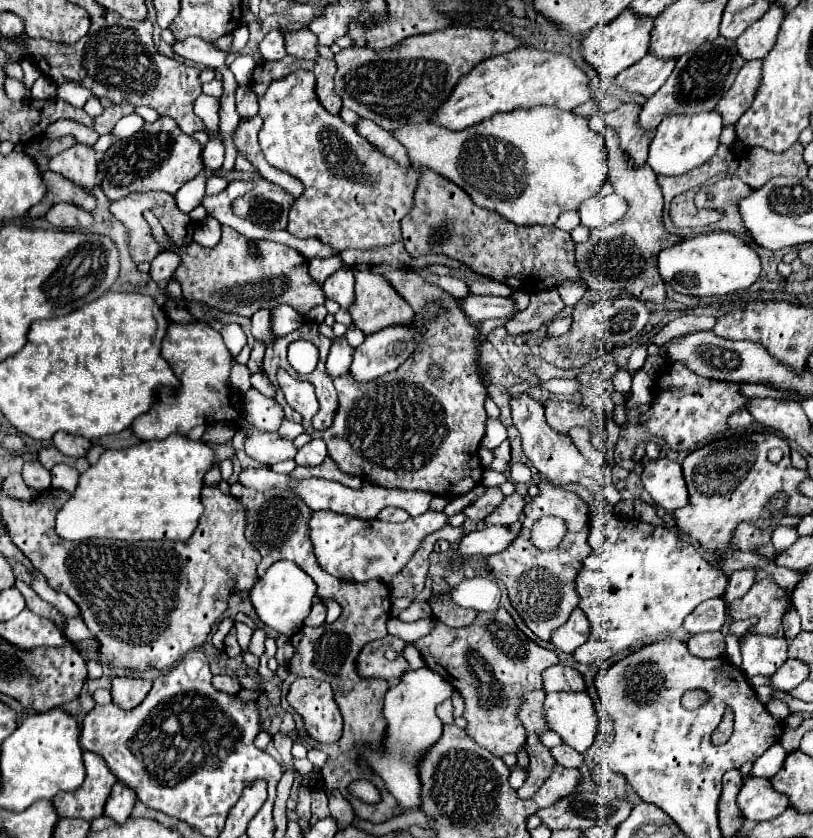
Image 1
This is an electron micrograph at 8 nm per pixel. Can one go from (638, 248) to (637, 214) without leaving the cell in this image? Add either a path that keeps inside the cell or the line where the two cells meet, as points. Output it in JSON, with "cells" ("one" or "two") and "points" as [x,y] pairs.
{"cells":"one","points":[[634,225]]}

